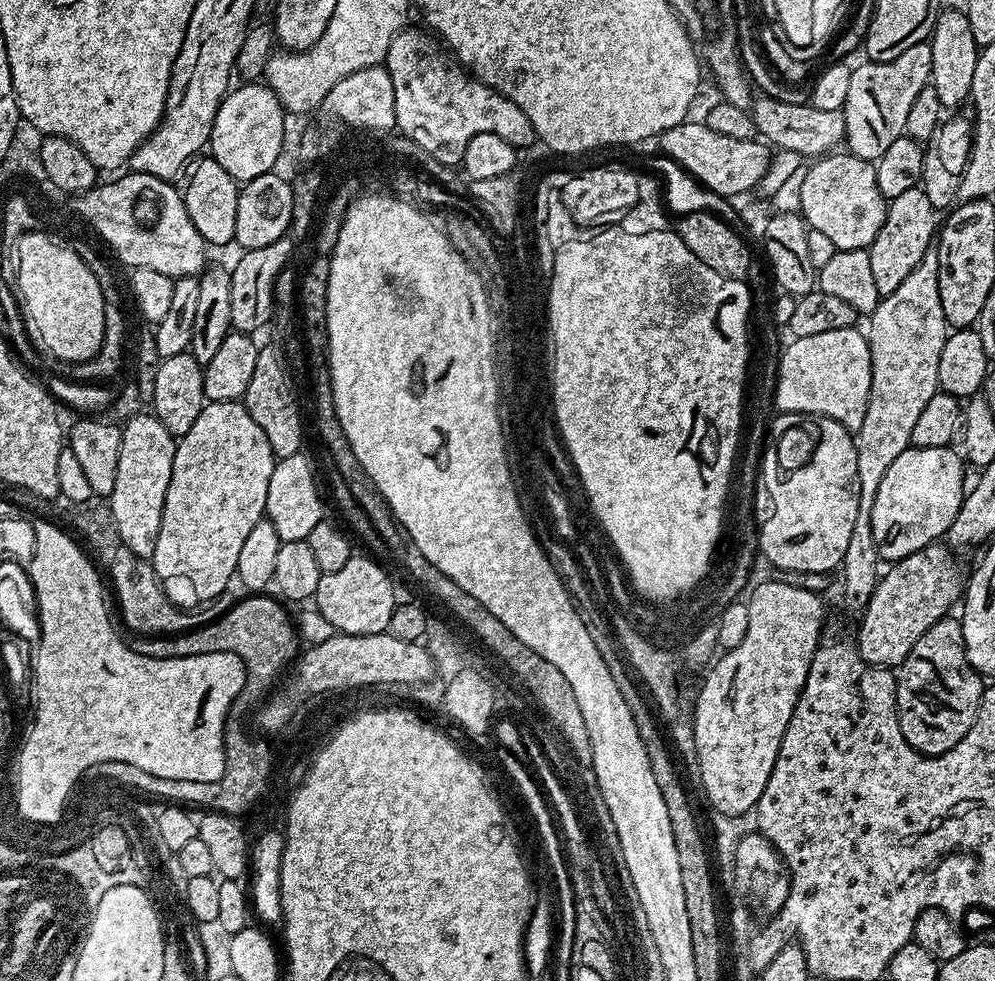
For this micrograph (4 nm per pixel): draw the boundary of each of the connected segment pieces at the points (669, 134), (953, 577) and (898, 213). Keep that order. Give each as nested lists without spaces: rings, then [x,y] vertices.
[[[703,122],[692,123],[674,126],[658,137],[659,151],[665,157],[680,164],[694,179],[720,196],[737,198],[760,185],[762,174],[766,174],[773,158],[767,143],[759,139],[726,138],[726,134],[714,134]]]
[[[937,542],[895,561],[892,568],[876,581],[876,589],[859,617],[860,633],[854,643],[866,662],[879,668],[899,668],[910,654],[918,638],[930,630],[940,619],[947,617],[952,607],[957,607],[966,587],[965,573],[960,573],[960,564],[955,560],[953,549]]]
[[[917,186],[887,201],[886,218],[882,222],[882,230],[874,238],[870,254],[870,267],[874,273],[874,282],[878,286],[881,297],[894,294],[898,286],[922,262],[926,250],[933,247],[934,237],[938,232],[938,210],[926,198],[923,187]]]

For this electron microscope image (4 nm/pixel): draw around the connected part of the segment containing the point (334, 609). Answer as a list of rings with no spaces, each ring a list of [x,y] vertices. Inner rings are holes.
[[[353,554],[350,562],[342,570],[334,570],[321,575],[314,605],[320,616],[329,624],[329,629],[346,636],[365,636],[387,632],[390,618],[396,609],[396,591],[392,580],[384,573],[380,564],[360,554]]]

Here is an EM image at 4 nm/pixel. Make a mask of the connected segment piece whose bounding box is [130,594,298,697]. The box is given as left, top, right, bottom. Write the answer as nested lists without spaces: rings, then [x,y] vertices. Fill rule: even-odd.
[[[248,594],[232,608],[220,614],[224,616],[210,621],[209,624],[201,623],[188,632],[177,632],[175,636],[133,635],[130,643],[138,654],[154,658],[197,656],[215,652],[238,654],[238,658],[244,660],[244,669],[248,672],[243,695],[267,697],[273,691],[272,683],[279,678],[280,671],[284,667],[287,669],[298,656],[296,628],[292,625],[287,610],[283,608],[285,605],[279,599],[276,600],[271,600],[268,594]]]

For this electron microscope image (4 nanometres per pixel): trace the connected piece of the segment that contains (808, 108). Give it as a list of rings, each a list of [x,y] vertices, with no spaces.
[[[757,95],[750,111],[757,133],[773,149],[794,150],[801,158],[819,158],[844,144],[844,113],[841,110],[818,110],[811,102],[791,104],[788,100]]]

